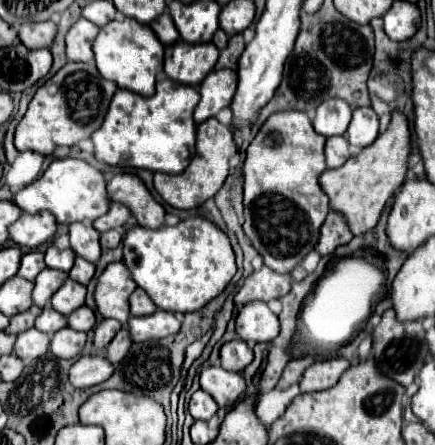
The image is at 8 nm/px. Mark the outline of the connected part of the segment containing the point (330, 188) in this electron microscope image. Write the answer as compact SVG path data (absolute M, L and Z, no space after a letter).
M392 112L392 120L388 128L360 154L348 158L348 162L336 170L326 170L320 176L320 186L330 198L330 208L338 210L346 216L350 230L354 236L360 236L368 230L372 230L398 188L406 180L408 172L408 158L410 158L410 126L402 112Z

